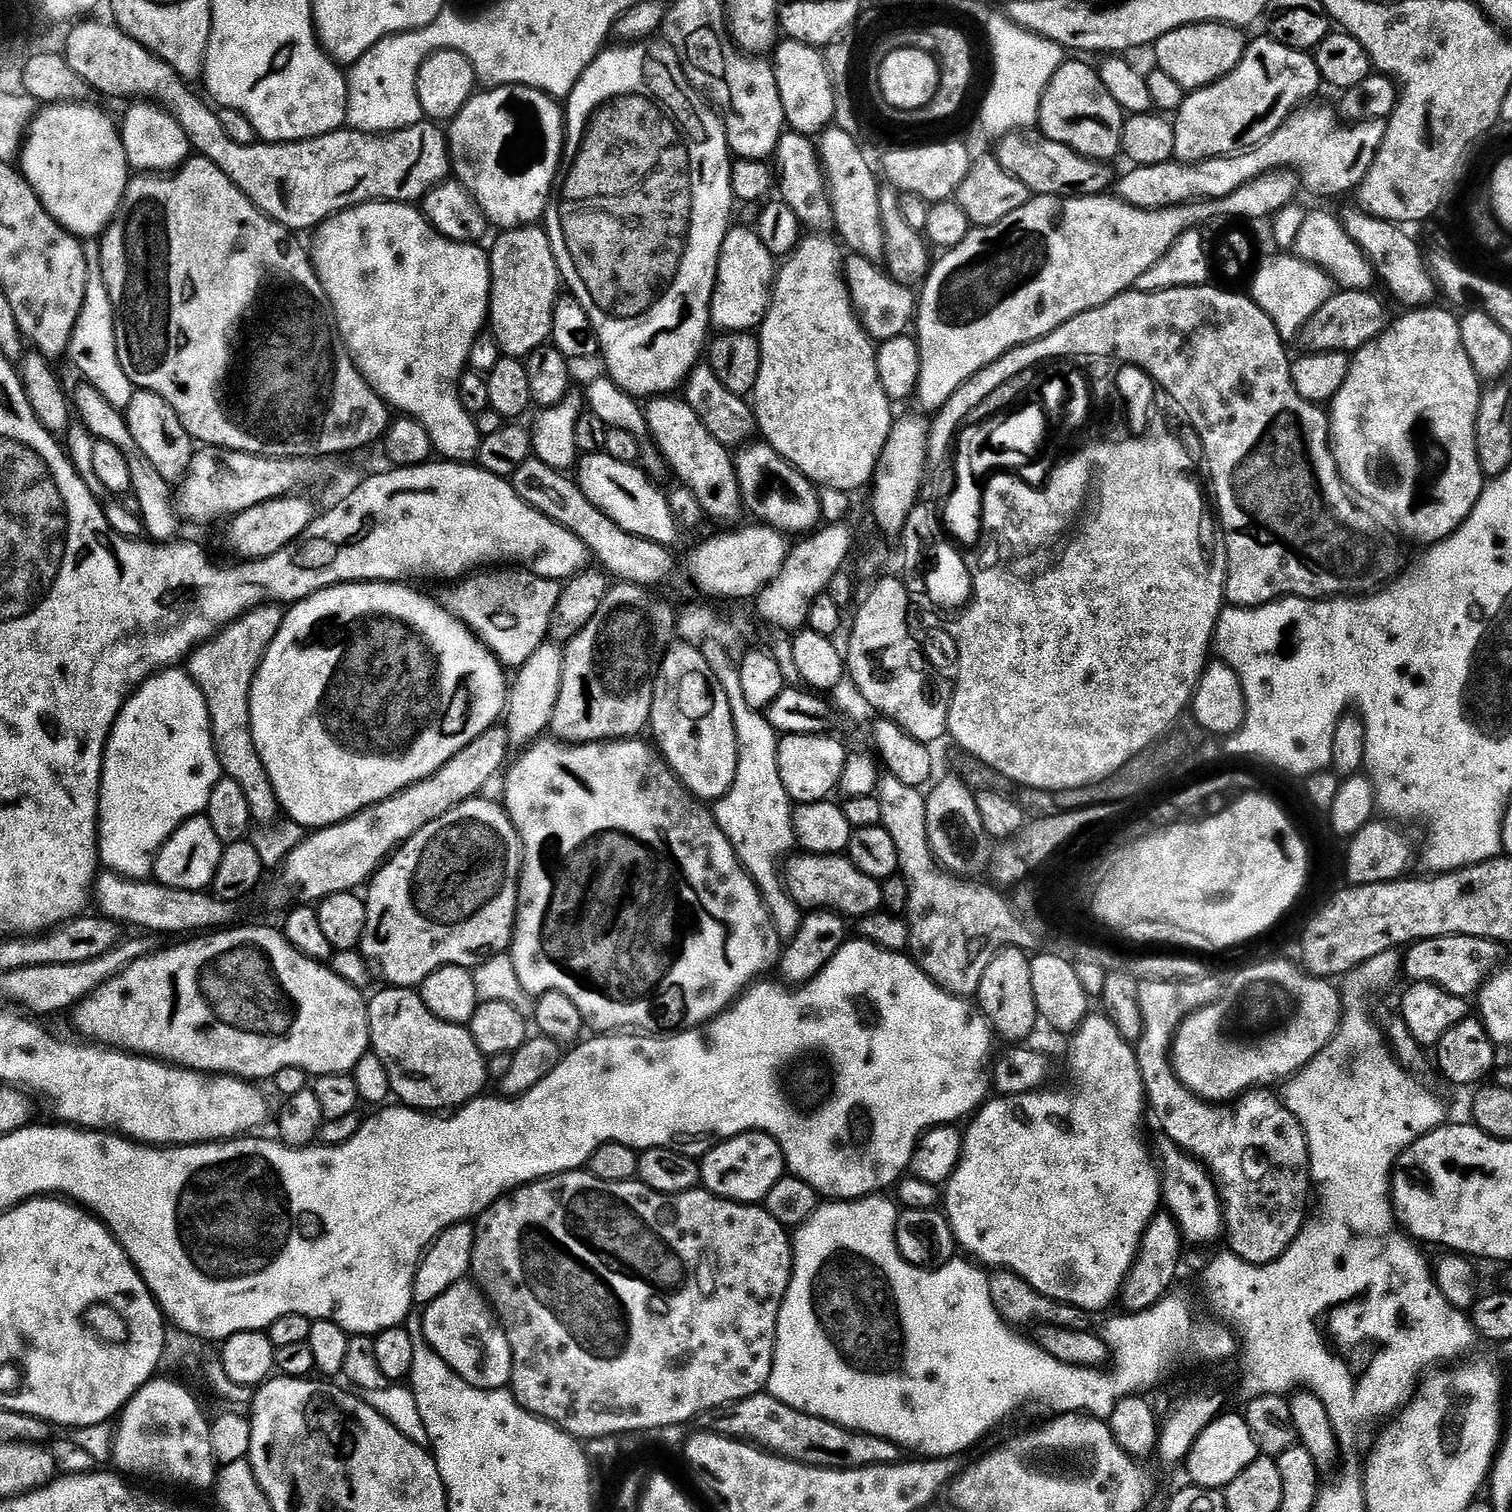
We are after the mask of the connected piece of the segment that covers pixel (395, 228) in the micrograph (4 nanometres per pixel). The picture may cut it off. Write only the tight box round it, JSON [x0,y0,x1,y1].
[314,202,492,462]

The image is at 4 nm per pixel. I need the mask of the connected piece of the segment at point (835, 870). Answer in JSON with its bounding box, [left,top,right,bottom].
[790,855,884,918]

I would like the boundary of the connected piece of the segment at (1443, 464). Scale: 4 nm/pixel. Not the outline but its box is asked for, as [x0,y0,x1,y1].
[1330,306,1486,545]

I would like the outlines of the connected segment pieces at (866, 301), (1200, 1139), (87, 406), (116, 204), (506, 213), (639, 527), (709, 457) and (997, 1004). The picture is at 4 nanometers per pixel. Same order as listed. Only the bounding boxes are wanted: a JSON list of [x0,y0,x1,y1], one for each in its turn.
[[844,254,918,342],[1156,1088,1310,1266],[80,390,181,542],[22,102,130,238],[447,84,562,230],[578,454,678,546],[643,394,742,518],[978,948,1038,1042]]

